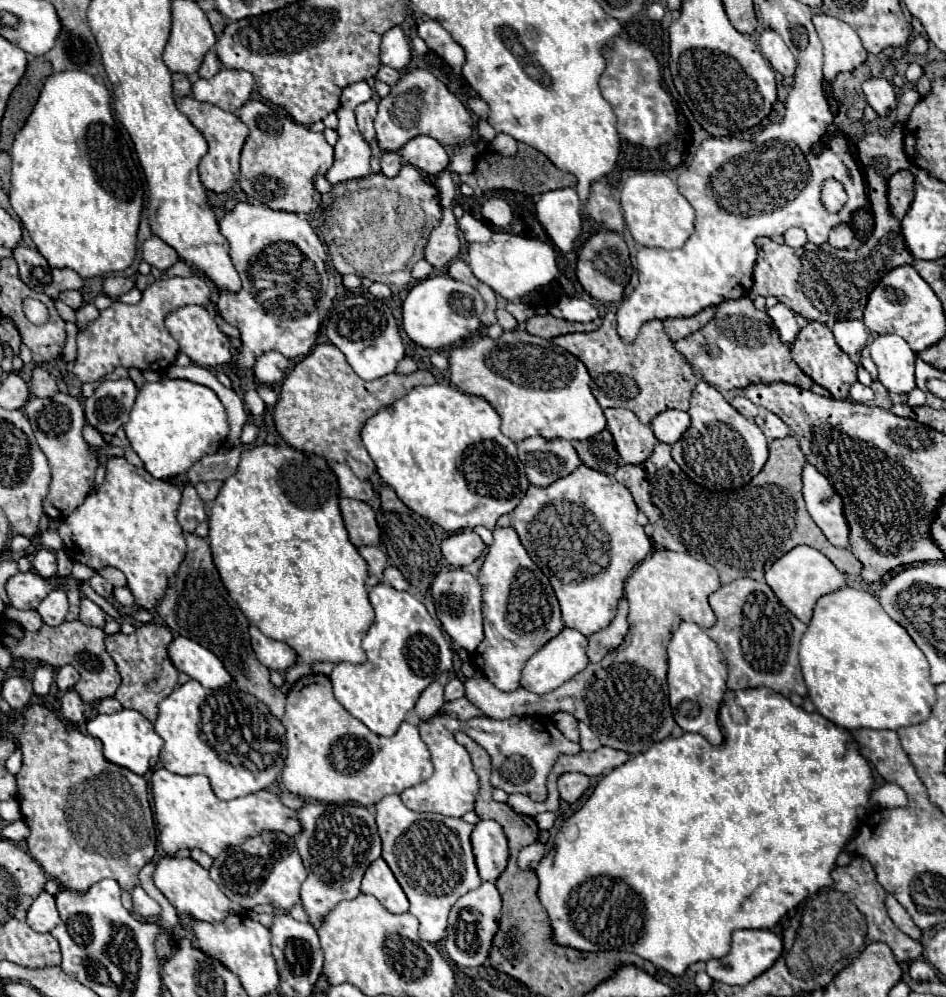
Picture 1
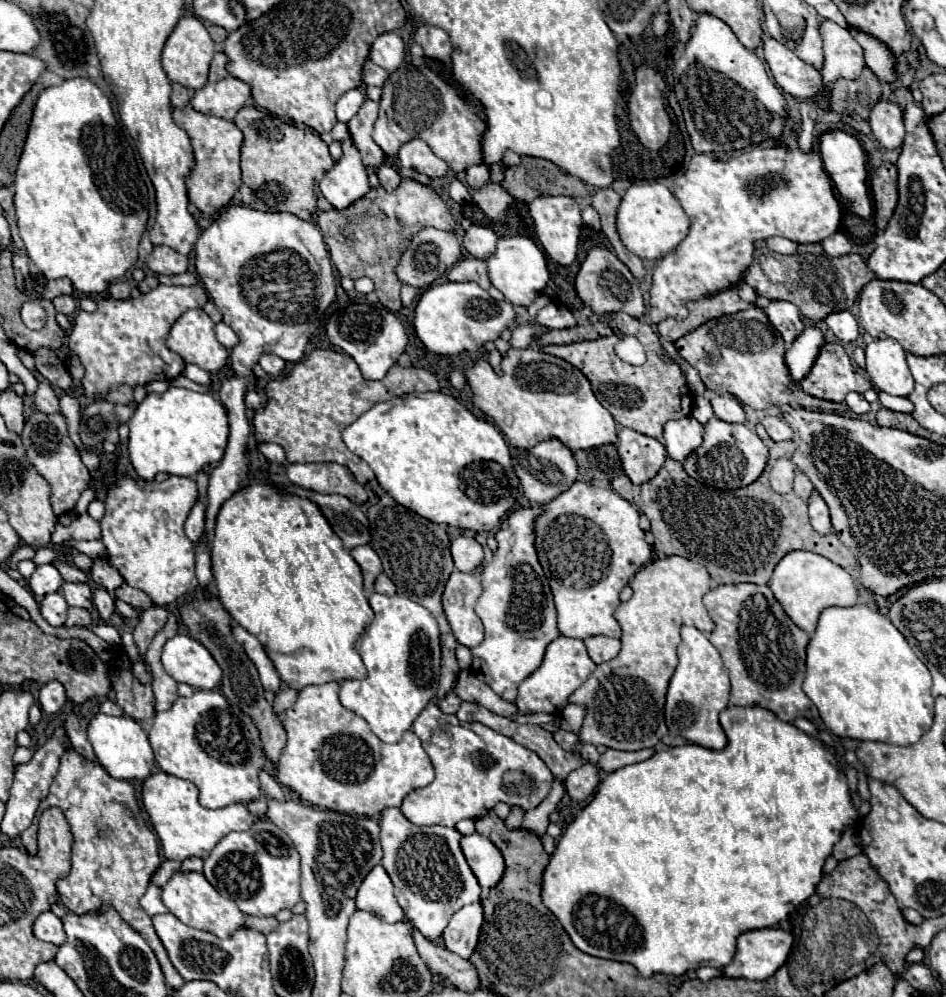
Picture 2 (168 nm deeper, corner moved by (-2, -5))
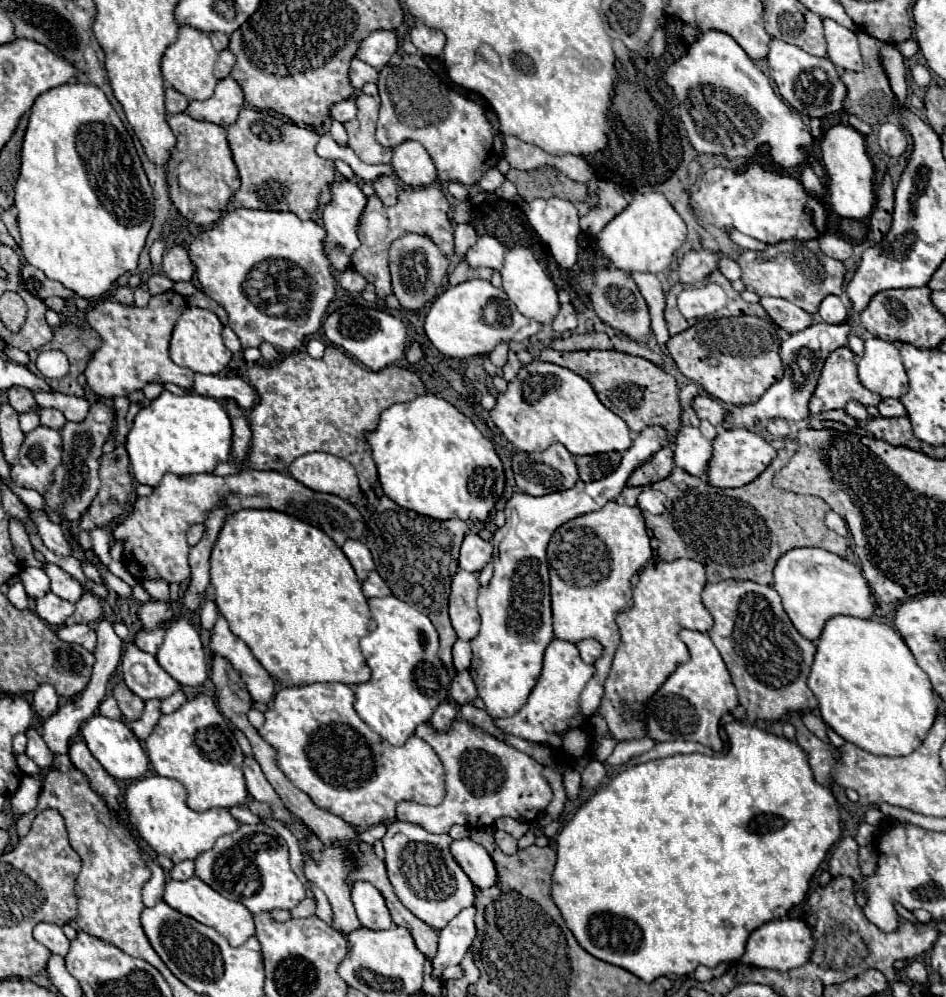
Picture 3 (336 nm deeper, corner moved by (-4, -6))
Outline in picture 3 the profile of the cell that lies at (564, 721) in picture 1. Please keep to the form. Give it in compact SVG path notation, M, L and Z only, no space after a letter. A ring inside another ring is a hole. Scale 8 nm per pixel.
M607 502L601 510L583 514L559 526L549 540L547 558L551 572L551 606L553 630L559 640L595 638L603 644L605 654L597 660L595 676L589 680L579 698L579 714L591 718L601 704L603 684L611 668L615 648L621 640L615 624L617 612L631 602L631 576L639 572L653 556L645 520L639 506Z

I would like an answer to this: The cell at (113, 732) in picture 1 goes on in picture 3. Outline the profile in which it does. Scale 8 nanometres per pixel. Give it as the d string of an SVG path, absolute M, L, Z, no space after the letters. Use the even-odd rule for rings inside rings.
M93 714L87 722L83 722L81 736L87 742L91 754L99 760L99 764L113 778L119 778L119 780L137 780L137 778L145 776L145 772L149 768L149 758L147 758L141 742L135 738L135 734L131 732L131 728L125 722L111 720L111 718L105 718L101 714Z

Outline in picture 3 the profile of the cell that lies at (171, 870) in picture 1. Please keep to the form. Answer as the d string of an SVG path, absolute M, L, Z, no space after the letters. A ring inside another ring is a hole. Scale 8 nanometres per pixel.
M193 876L189 880L169 880L165 886L165 894L163 900L175 908L177 912L195 918L197 922L215 928L219 934L223 934L231 946L241 946L249 936L255 934L255 924L253 924L253 916L251 912L241 904L241 902L233 902L223 898L219 892L215 892L211 886L207 886L201 878Z

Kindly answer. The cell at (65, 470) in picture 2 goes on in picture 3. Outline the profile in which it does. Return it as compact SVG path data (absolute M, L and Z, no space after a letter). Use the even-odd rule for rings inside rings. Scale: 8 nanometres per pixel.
M37 426L35 430L25 434L25 442L21 446L19 452L19 462L15 466L11 466L11 478L15 486L21 488L31 488L37 490L39 494L47 494L47 490L51 488L51 478L55 472L55 466L59 466L63 456L63 440L61 440L61 432L59 430L51 430L49 426Z

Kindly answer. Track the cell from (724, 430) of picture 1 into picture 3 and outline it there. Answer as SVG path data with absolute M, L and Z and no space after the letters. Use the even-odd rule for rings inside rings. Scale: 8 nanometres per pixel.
M719 428L719 434L713 440L713 456L707 464L705 480L711 482L711 486L719 488L745 486L747 482L753 482L771 464L775 454L775 448L767 440L747 428Z

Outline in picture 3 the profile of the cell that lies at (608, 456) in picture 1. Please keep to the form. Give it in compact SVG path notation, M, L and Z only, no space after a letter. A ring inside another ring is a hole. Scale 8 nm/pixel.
M605 452L593 456L577 456L575 464L579 468L579 476L583 482L601 480L609 476L621 462L621 452Z

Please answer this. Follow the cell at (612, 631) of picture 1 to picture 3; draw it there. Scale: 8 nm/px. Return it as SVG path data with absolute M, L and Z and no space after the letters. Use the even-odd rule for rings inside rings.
M581 640L581 642L577 642L577 648L579 648L585 664L593 664L597 658L603 656L603 644L595 642L595 640Z

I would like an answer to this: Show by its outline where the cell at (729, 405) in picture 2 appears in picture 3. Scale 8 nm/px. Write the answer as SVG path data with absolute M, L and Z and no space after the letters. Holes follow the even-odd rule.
M699 394L693 402L693 408L701 420L709 420L717 428L723 426L723 418L727 416L727 406L721 400L709 394Z

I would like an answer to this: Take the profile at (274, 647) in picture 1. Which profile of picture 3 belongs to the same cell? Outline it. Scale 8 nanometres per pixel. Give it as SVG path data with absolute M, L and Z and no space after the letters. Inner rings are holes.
M223 616L217 618L217 622L211 630L209 648L211 648L211 654L223 656L235 666L235 670L245 680L245 684L247 684L255 702L263 702L263 704L271 702L271 698L275 696L273 676L251 654L249 646L231 632L231 628L229 628L229 624Z

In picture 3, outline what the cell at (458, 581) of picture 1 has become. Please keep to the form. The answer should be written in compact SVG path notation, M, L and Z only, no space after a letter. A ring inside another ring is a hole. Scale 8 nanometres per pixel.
M457 570L453 584L451 584L451 596L449 596L449 616L451 624L461 640L471 640L475 634L479 634L479 614L477 614L477 592L479 592L479 580L475 574Z

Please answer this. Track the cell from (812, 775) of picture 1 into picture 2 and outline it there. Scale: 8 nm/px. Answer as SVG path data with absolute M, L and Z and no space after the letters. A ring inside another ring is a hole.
M727 707L723 713L721 713L721 727L729 739L727 747L723 751L709 751L701 745L681 745L681 747L669 747L669 749L663 749L663 751L657 751L651 759L647 761L641 761L641 763L635 763L635 765L627 765L627 767L621 767L613 773L607 773L603 777L603 781L599 783L597 787L597 793L595 797L591 799L591 803L573 819L573 823L565 829L565 833L561 835L559 843L557 843L557 851L551 855L551 861L543 873L543 903L549 911L555 913L555 917L561 921L561 925L565 927L565 931L569 933L571 941L575 943L577 949L581 949L583 953L587 955L593 955L593 957L601 957L601 959L611 959L611 961L623 961L623 963L631 963L637 967L637 971L643 975L643 977L651 977L655 973L665 973L665 975L683 975L691 969L699 969L699 967L725 967L729 965L729 961L733 959L735 955L735 941L741 933L745 931L751 931L751 929L763 929L763 927L773 927L777 925L779 921L787 919L787 915L797 907L801 905L803 901L807 901L811 895L813 895L813 889L817 885L817 881L821 881L821 869L823 869L823 863L825 859L831 855L833 851L833 845L841 839L841 833L843 829L847 829L851 825L851 821L857 815L857 809L853 807L851 803L851 795L849 795L849 787L847 787L847 777L843 773L843 769L839 767L839 763L835 761L833 753L829 753L821 741L817 739L811 739L809 735L805 735L803 731L799 731L795 725L791 723L785 723L785 721L777 721L777 717L773 717L773 713L765 713L765 709L737 709L737 707Z

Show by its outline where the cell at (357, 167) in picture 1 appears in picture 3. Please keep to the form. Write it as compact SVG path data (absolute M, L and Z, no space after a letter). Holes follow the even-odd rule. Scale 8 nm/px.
M339 180L339 182L331 184L331 202L323 210L323 222L325 222L325 232L327 232L325 252L327 252L329 262L337 270L347 270L349 262L351 262L351 254L359 248L357 222L359 222L359 216L361 216L365 204L367 204L367 196L361 192L357 182L353 182L353 180Z

